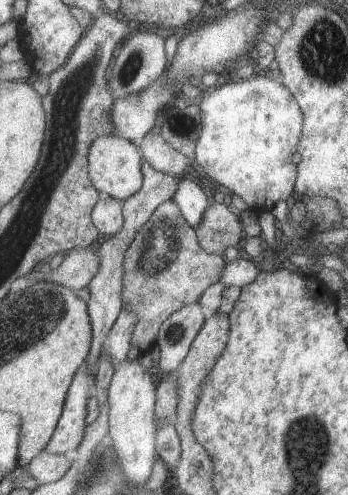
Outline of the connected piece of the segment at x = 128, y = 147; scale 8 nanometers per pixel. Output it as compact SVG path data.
M113 135L99 137L92 144L90 153L86 157L89 165L88 175L101 194L112 196L125 203L143 188L142 165L145 159L141 153L141 147L131 141Z

